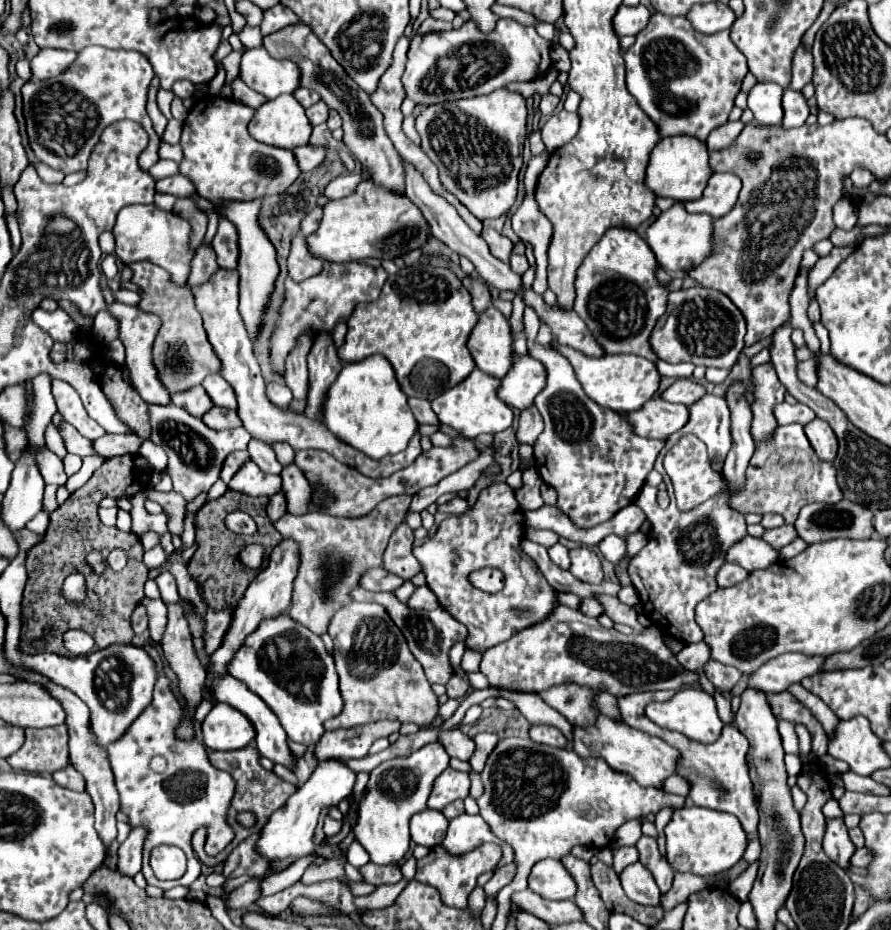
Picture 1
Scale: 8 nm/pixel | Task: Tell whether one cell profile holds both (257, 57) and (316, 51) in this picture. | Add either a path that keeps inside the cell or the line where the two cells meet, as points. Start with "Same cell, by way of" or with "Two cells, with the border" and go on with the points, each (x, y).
Two cells, with the border (263, 47), (270, 53), (270, 56), (273, 56), (274, 58), (293, 60), (296, 64), (298, 64), (302, 71), (301, 87)

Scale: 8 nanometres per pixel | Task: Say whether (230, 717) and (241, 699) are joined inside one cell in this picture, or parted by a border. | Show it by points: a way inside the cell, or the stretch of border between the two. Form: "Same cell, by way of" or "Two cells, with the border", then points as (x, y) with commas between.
Two cells, with the border (217, 703), (230, 704), (230, 706), (242, 712), (252, 722), (256, 731), (253, 743)

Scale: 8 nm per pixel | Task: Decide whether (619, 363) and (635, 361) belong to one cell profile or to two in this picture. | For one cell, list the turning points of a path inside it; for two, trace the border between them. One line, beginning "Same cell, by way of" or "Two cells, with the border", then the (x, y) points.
Same cell, by way of (626, 361)

